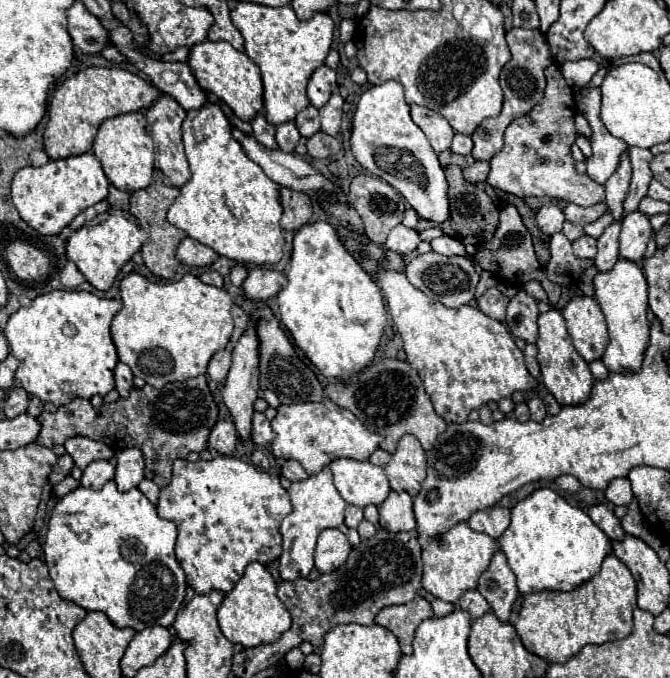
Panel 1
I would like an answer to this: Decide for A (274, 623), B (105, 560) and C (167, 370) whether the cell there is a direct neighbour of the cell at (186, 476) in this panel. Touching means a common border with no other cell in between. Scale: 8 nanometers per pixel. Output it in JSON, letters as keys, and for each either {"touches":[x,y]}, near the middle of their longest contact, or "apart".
{"A":{"touches":[244,571]},"B":{"touches":[174,543]},"C":"apart"}

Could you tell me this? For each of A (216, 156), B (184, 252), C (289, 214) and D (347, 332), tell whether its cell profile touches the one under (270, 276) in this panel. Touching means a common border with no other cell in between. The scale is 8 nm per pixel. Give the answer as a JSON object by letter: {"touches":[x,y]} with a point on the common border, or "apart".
{"A":{"touches":[260,266]},"B":"apart","C":"apart","D":{"touches":[284,285]}}

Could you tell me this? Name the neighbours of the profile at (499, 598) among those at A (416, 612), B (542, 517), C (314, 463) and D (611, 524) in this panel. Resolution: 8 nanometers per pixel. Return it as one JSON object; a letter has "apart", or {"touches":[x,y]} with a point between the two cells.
{"A":"apart","B":{"touches":[511,569]},"C":"apart","D":"apart"}

